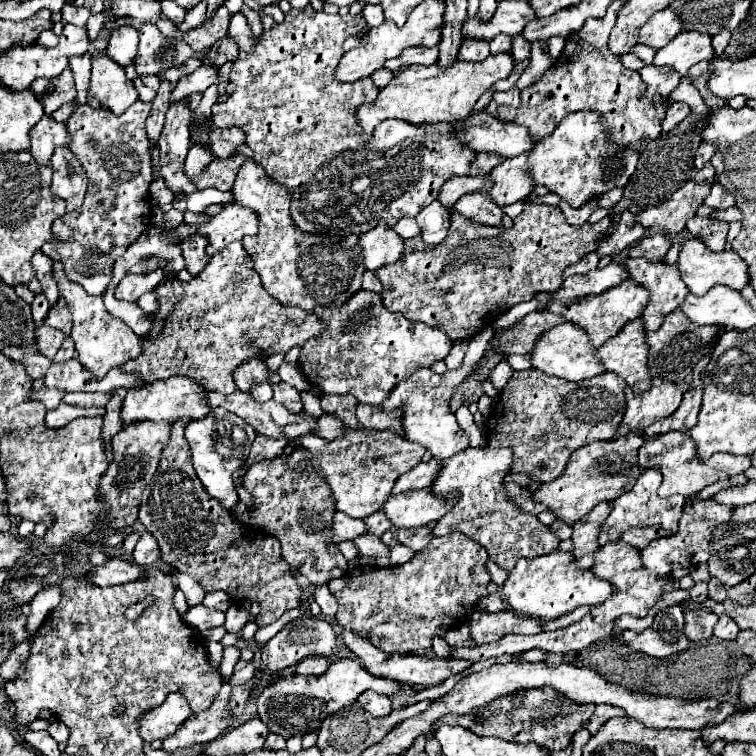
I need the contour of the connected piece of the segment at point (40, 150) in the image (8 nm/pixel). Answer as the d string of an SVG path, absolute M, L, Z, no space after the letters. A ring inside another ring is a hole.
M44 116L40 124L34 126L34 132L30 132L30 140L32 140L30 154L42 166L50 164L50 158L56 148L70 146L70 136L66 126L54 122L50 116Z

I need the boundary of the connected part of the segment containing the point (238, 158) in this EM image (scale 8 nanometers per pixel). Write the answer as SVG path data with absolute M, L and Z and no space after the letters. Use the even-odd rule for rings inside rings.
M246 144L239 148L239 153L230 158L230 160L222 160L222 158L214 158L208 166L206 172L202 172L198 178L194 178L194 184L198 190L204 188L218 188L220 192L228 192L232 190L232 184L236 180L238 170L242 168L242 164L246 160L252 160L252 150Z

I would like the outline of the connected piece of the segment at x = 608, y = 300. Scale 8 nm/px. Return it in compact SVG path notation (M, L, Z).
M626 278L622 284L618 284L614 288L608 288L598 296L584 296L584 298L572 302L572 304L566 304L566 306L562 302L550 302L546 310L554 312L554 314L564 314L574 324L580 324L588 332L592 344L596 348L600 348L610 338L614 338L626 326L626 322L638 318L644 312L646 304L648 304L648 298L650 298L650 294L646 292L646 288L642 284Z

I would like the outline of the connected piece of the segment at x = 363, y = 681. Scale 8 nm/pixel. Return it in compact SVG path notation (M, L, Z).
M344 658L336 660L328 672L320 676L290 676L280 678L274 684L270 684L258 698L258 718L270 728L270 732L280 734L284 738L288 736L304 736L308 732L316 732L320 722L332 714L338 712L344 706L350 706L354 698L358 698L366 690L376 690L378 694L392 696L398 690L398 682L372 676L364 666L360 666L358 660Z

